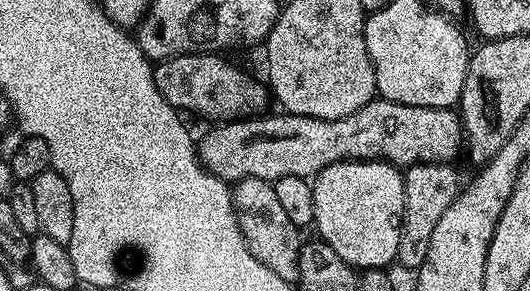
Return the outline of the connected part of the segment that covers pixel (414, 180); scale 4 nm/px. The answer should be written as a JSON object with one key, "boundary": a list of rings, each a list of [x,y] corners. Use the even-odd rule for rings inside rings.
{"boundary":[[[420,162],[410,165],[403,172],[405,186],[405,206],[403,207],[403,229],[399,243],[398,263],[411,270],[417,270],[425,262],[425,254],[429,254],[429,240],[433,238],[433,230],[437,222],[441,222],[441,214],[449,210],[461,190],[459,176],[447,162]]]}

